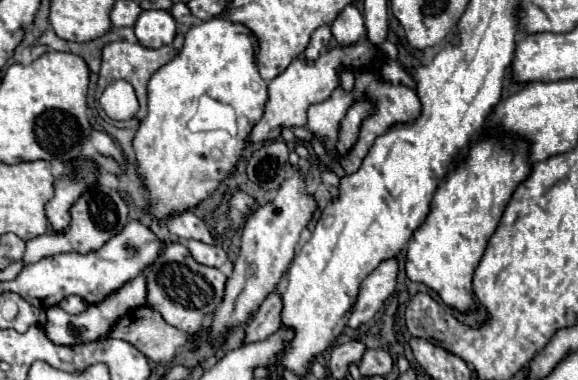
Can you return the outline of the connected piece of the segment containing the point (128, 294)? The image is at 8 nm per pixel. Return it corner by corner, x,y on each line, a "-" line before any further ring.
144,268
144,272
140,272
140,276
136,276
136,280
124,284
124,288
120,288
118,292
114,292
112,296
108,296
106,300
102,300
100,304
90,304
86,312
82,314
68,314
64,312
60,306
52,306
46,310
46,336
54,342
54,344
64,344
64,346
72,346
72,344
80,344
80,342
94,342
102,336
106,336
110,332
110,328
114,326
114,322
118,318
122,318
128,310
132,308
140,308
146,306
146,272
148,268

